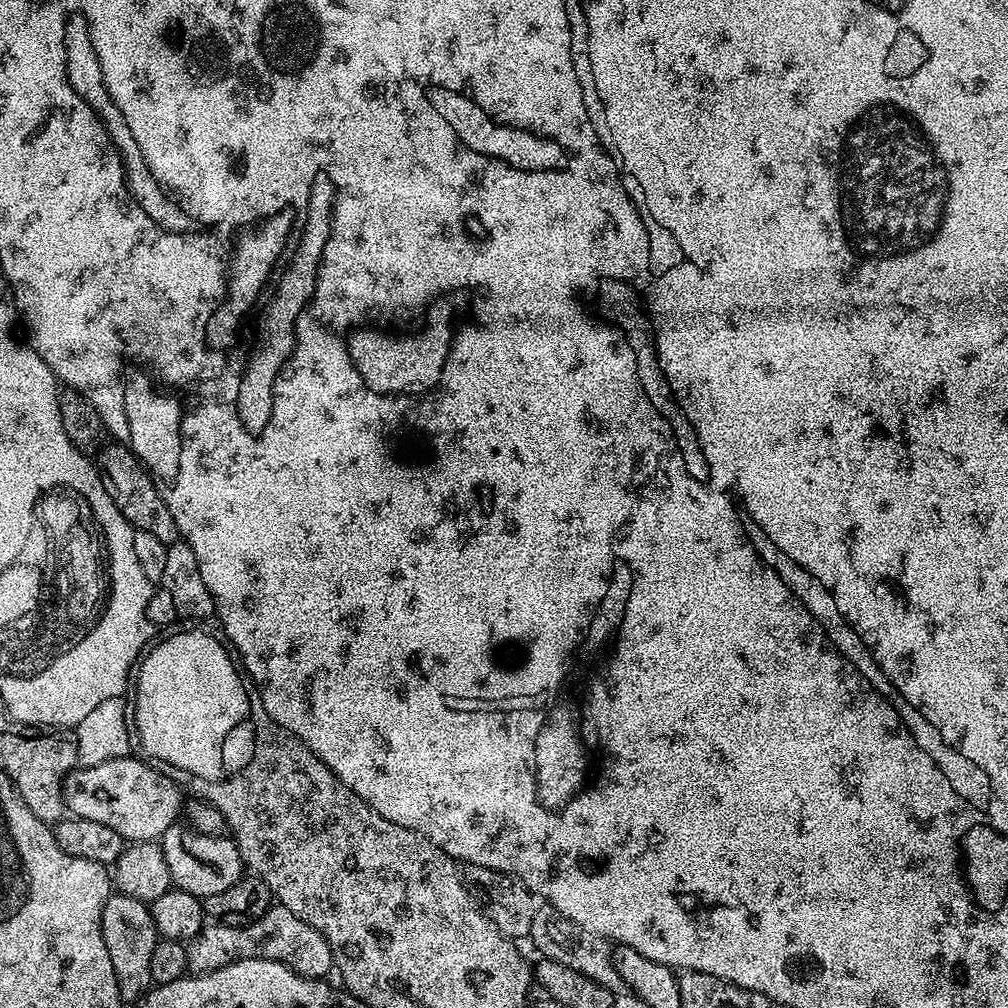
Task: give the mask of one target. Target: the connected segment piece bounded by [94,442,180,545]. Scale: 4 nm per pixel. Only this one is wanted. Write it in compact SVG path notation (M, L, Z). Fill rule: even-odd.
M105 443L94 456L96 471L100 474L106 494L110 494L114 506L118 506L120 513L126 517L135 531L154 534L154 538L158 538L158 542L163 544L177 543L180 540L178 522L174 522L174 514L170 514L162 494L156 488L156 483L152 481L152 473L125 444L111 443Z

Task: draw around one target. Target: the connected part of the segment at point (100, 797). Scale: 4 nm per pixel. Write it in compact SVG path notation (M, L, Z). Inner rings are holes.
M132 759L111 760L89 768L73 768L64 780L64 802L72 816L102 822L102 826L110 826L110 830L117 832L125 842L159 841L165 830L177 823L180 788L167 776L167 771Z

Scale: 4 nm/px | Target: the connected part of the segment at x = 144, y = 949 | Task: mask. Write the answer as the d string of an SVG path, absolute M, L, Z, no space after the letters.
M123 894L109 895L102 910L102 938L106 942L106 950L110 953L110 962L114 966L114 978L118 978L120 997L125 1002L143 1000L153 987L150 957L154 954L158 939L151 907L138 898Z

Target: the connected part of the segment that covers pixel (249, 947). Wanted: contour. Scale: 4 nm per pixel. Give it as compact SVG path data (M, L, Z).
M273 906L257 918L249 920L246 924L230 926L229 924L217 924L215 922L205 923L204 929L193 940L187 941L188 949L188 971L192 974L201 972L213 972L227 964L233 964L236 960L273 960L282 962L290 970L294 970L299 976L305 976L307 980L318 980L327 977L333 971L332 951L326 942L326 938L314 926L302 922L298 914L290 914L290 910Z

